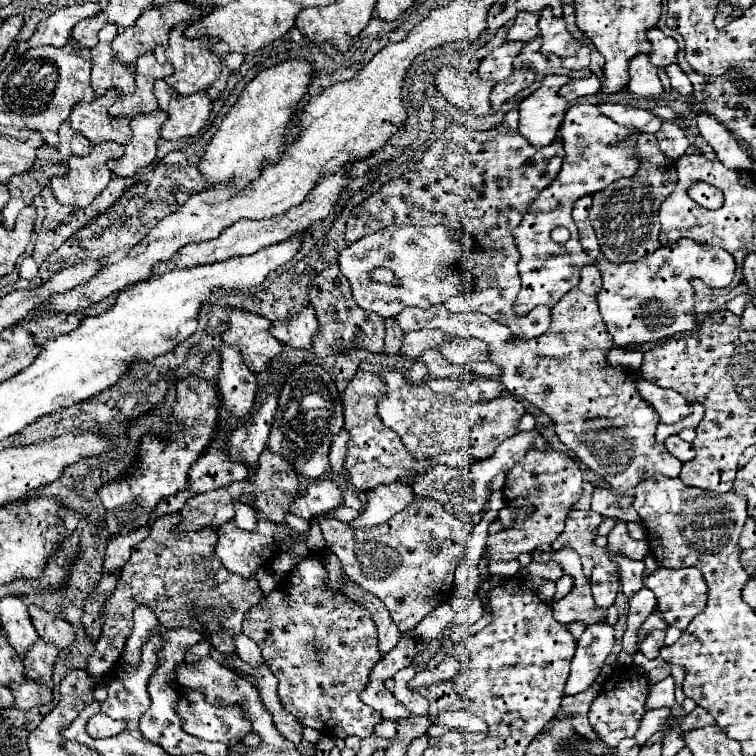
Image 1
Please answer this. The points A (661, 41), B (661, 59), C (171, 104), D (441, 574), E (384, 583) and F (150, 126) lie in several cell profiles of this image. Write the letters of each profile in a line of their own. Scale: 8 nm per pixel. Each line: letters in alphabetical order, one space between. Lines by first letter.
A B
C
D E
F

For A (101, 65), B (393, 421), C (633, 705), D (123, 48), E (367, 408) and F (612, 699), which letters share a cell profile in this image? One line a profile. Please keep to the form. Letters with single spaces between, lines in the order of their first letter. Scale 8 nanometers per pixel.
A
B
C F
D
E

